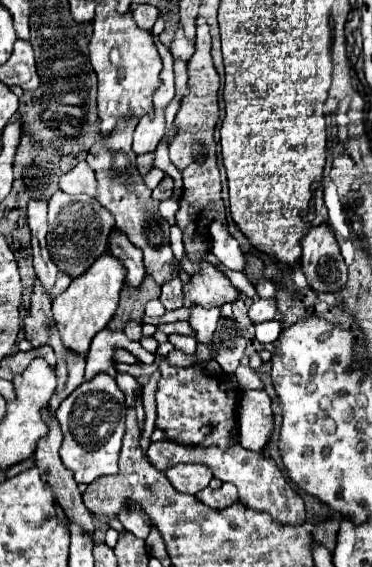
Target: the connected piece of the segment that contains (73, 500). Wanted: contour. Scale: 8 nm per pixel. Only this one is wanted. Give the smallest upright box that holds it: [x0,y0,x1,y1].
[34,409,94,537]

